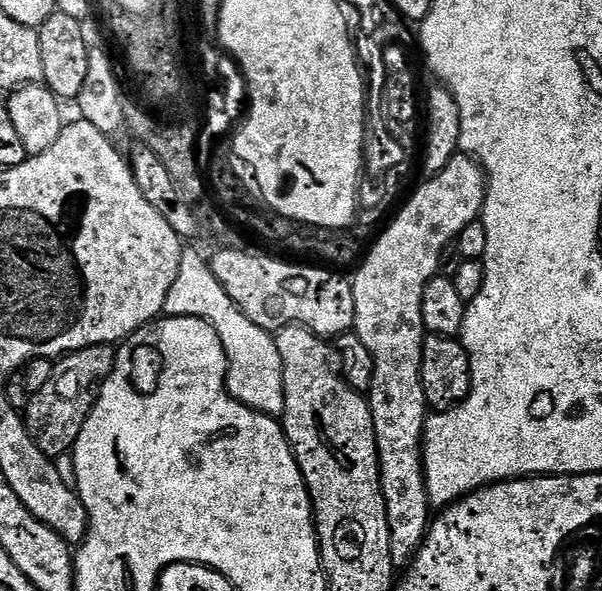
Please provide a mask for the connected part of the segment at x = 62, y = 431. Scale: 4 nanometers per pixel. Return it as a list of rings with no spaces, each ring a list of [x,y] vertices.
[[[107,343],[73,351],[70,355],[58,358],[55,363],[57,372],[51,381],[47,381],[43,389],[30,394],[23,418],[35,445],[39,445],[39,449],[43,449],[50,459],[55,461],[61,454],[72,452],[87,417],[97,403],[101,386],[113,371],[116,360],[116,350]]]

